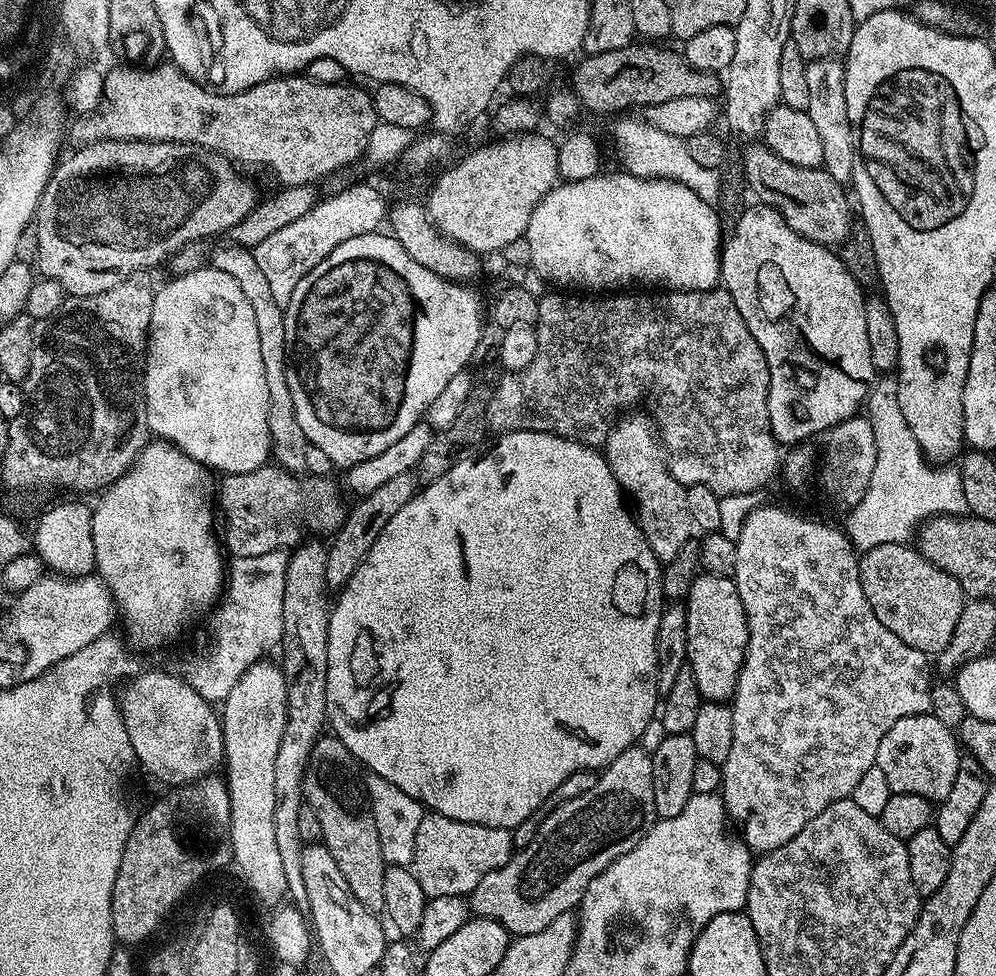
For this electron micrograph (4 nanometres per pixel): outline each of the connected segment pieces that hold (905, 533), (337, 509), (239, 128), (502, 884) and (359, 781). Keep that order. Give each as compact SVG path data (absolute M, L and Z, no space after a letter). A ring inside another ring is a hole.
M881 375L871 385L866 415L874 426L878 462L874 462L874 478L870 478L862 502L858 502L858 506L846 516L846 535L853 548L865 553L874 546L903 544L911 541L920 525L933 516L962 516L968 512L959 467L937 466L924 455L918 446L918 438L914 438L914 430L910 430L910 422L906 422L902 414L902 406L898 406L895 375Z
M269 462L258 470L228 474L221 480L224 481L218 484L218 512L224 515L222 544L227 551L228 548L232 551L233 557L250 558L291 550L301 543L305 534L335 533L346 515L341 489L338 484L336 489L335 479L327 476L305 475L301 478L297 473Z
M161 62L155 66L133 66L131 63L121 63L121 68L107 69L104 77L104 95L102 107L95 114L89 115L88 120L80 128L81 141L95 142L97 140L165 140L167 144L196 144L199 148L208 148L212 152L218 152L233 165L244 168L265 168L272 172L272 176L280 186L298 186L299 184L315 185L316 180L352 164L356 159L363 157L370 142L371 131L377 124L376 111L372 105L372 92L369 89L355 88L351 82L343 84L315 84L304 74L289 74L287 76L273 76L266 82L258 82L258 86L250 86L245 92L225 92L217 90L211 92L203 88L199 79L186 75L177 64Z
M645 748L626 749L597 775L594 790L559 804L540 823L536 836L498 870L490 870L470 894L470 908L479 919L497 920L513 937L538 934L554 918L572 912L590 882L622 854L630 854L656 825L654 766Z
M335 734L321 735L308 759L308 769L304 772L304 803L312 807L314 814L318 814L318 822L322 826L322 843L328 847L330 854L334 854L334 862L338 862L338 870L342 870L354 898L358 898L362 906L379 913L384 907L382 893L386 865L382 858L382 846L378 826L374 822L372 803L368 800L366 780L363 775L360 777L360 772L362 773L360 761L353 758L350 750L346 750L346 746Z

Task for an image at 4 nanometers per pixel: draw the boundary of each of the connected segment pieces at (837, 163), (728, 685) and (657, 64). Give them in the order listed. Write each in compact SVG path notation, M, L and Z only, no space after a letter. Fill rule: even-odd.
M836 58L809 61L806 86L810 99L807 111L817 127L822 141L822 166L836 182L849 185L853 176L853 136L850 130L849 111L846 107L845 72L843 63Z
M713 572L697 575L694 586L690 586L686 601L686 642L688 643L687 667L694 674L694 682L698 682L698 690L705 701L731 701L736 694L738 674L742 670L742 662L748 645L748 623L746 610L742 606L742 598L738 598L738 586L732 576L719 576Z
M633 42L624 49L609 50L597 56L585 55L581 64L572 72L570 87L581 105L592 112L623 113L631 104L647 106L658 102L671 102L674 98L716 98L722 92L722 80L715 72L694 70L679 51L671 52L668 46L655 46L650 42Z

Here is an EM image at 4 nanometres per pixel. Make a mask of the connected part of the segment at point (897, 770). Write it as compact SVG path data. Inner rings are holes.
M927 712L902 718L894 722L890 730L882 737L876 755L876 768L886 774L886 782L890 782L892 792L902 794L918 794L933 802L944 800L954 787L954 778L958 778L958 770L962 759L962 748L958 736L953 729L946 727L938 718Z

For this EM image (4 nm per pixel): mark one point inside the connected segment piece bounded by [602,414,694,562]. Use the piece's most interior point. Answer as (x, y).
(636, 457)

